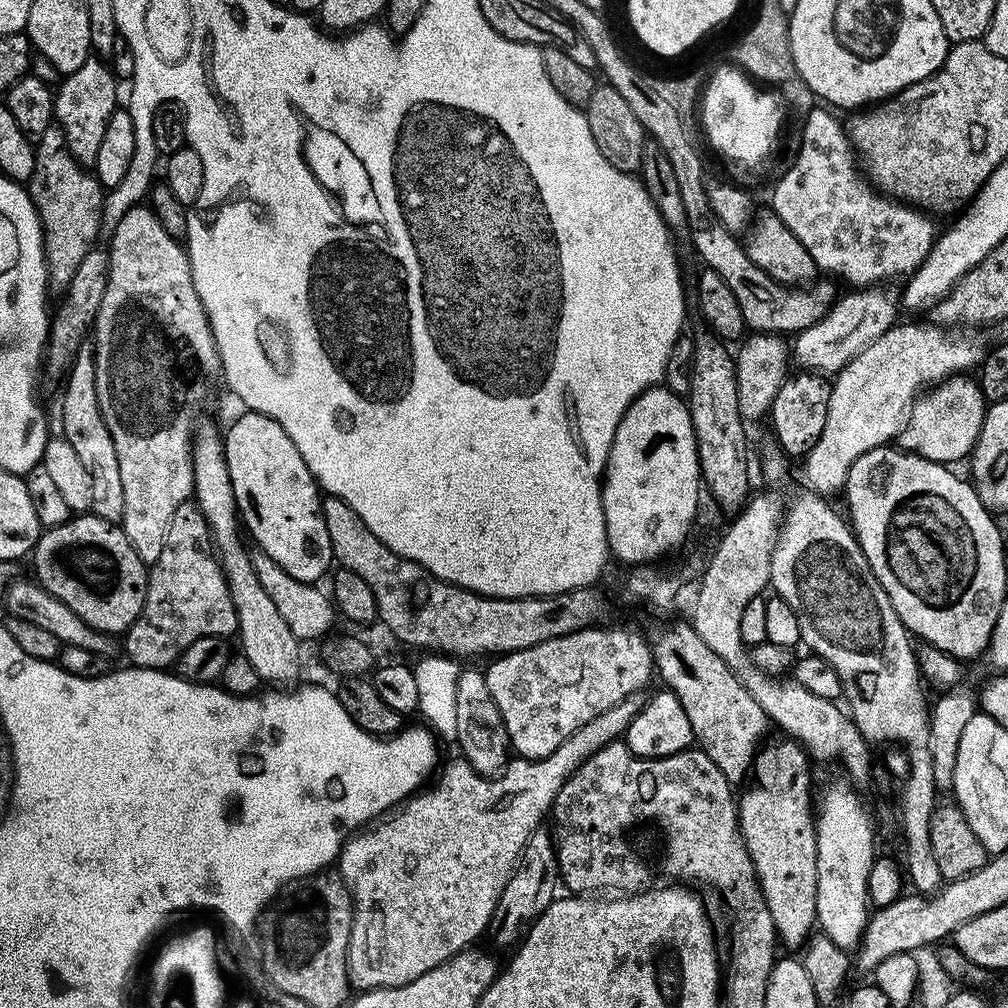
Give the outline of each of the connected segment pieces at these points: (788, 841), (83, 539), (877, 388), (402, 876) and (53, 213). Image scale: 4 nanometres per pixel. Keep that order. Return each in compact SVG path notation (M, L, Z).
M784 738L773 748L765 747L758 760L756 785L738 800L740 833L752 859L756 879L764 895L770 918L774 918L781 945L803 949L817 927L818 846L814 802L808 798L810 757L801 745Z
M91 514L73 515L62 526L41 531L40 538L30 553L31 560L32 568L36 571L35 583L46 589L54 598L58 598L58 602L66 602L66 606L70 606L70 610L74 610L74 614L78 614L78 618L86 622L86 626L99 632L123 634L140 617L146 598L148 568L142 558L134 554L134 546L130 546L119 523Z
M931 322L925 324L893 324L886 334L867 344L844 369L835 373L831 381L830 406L826 410L826 426L818 442L802 460L807 491L817 494L839 493L848 481L848 471L855 460L870 450L885 447L899 437L921 393L941 380L947 380L949 376L958 376L975 369L983 361L986 347L978 337L967 336L964 330L949 330Z
M643 691L622 698L622 702L610 706L610 710L602 710L602 714L598 714L598 718L590 718L590 722L586 722L586 726L578 726L578 730L574 730L574 734L570 734L570 738L566 738L566 742L562 742L562 746L558 746L558 750L554 750L554 754L546 754L546 758L538 758L537 760L509 759L508 763L504 765L503 772L491 777L491 779L471 768L467 760L455 758L456 760L450 761L445 768L443 765L439 769L438 775L427 787L409 796L391 814L377 819L375 823L363 830L349 835L345 839L344 847L340 849L338 871L344 880L344 885L348 888L348 893L352 895L352 933L348 943L348 978L351 987L356 990L371 990L373 988L406 986L406 982L414 982L414 978L422 978L422 974L426 974L426 970L434 970L434 966L438 966L450 959L451 956L465 951L469 945L476 942L480 935L483 937L488 925L492 923L492 915L498 906L498 898L502 894L510 874L516 869L516 863L520 860L520 855L530 838L530 834L535 828L539 828L545 823L544 820L552 811L554 798L558 798L558 790L562 790L564 783L574 774L574 770L578 770L578 766L582 766L582 762L586 762L586 758L590 758L602 746L612 744L613 741L623 737L630 722L634 722L638 710L642 710L645 699L646 696Z
M58 126L50 127L46 134L42 134L40 140L35 141L36 157L34 158L34 174L28 181L26 187L36 212L40 215L40 229L44 231L44 261L48 267L48 282L53 289L63 290L68 287L70 278L78 271L82 258L91 248L97 247L96 240L102 233L104 223L104 198L105 189L101 188L95 175L85 165L78 163L74 154L66 146L66 138Z

